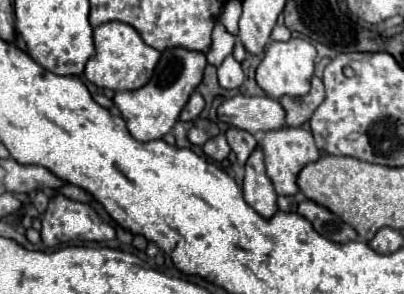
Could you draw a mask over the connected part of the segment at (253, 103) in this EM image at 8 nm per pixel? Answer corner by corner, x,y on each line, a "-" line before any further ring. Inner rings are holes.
235,95
225,99
217,107
219,121
249,131
271,131
281,129
285,123
285,111
279,101
269,97
249,97
249,95

